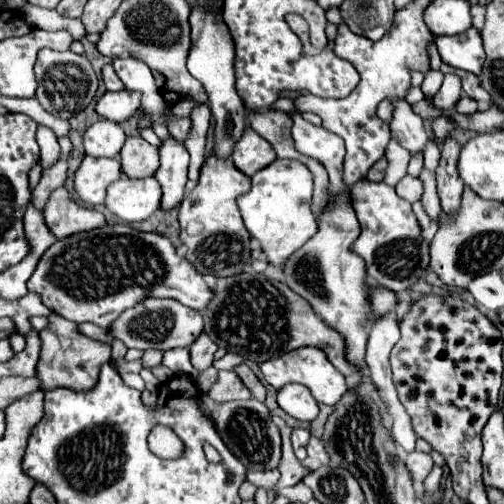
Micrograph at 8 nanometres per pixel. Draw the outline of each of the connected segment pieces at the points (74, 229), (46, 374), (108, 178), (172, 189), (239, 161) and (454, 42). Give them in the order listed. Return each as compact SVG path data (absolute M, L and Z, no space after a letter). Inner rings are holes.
M65 187L53 191L45 207L45 223L57 239L67 239L81 231L93 231L103 227L107 221L103 213L87 209L71 201Z
M57 313L49 315L49 325L39 333L39 337L43 341L43 351L41 363L37 365L37 377L41 379L43 389L73 387L73 391L89 391L89 387L93 387L99 379L101 365L111 357L111 347L77 335L77 325L61 319Z
M85 155L79 169L75 171L73 187L81 197L83 205L95 207L105 201L105 189L109 183L123 175L117 159L95 159Z
M169 139L169 141L163 141L163 145L159 147L159 155L161 155L161 167L157 169L155 177L163 189L161 211L169 213L175 207L179 207L185 197L189 153L185 151L183 143Z
M249 125L245 127L241 139L233 147L233 163L237 169L241 169L245 175L255 175L259 169L267 167L277 159L273 147L261 135L257 135Z
M469 27L467 31L455 37L437 37L437 49L443 63L455 69L481 75L485 51L483 51L481 35L475 27Z

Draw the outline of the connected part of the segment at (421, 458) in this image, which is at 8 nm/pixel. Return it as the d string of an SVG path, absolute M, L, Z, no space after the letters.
M417 451L417 453L409 453L409 455L405 457L405 465L407 465L407 469L411 471L413 481L415 481L415 483L421 483L421 481L429 475L429 471L431 471L431 467L433 467L433 459L431 459L429 453Z

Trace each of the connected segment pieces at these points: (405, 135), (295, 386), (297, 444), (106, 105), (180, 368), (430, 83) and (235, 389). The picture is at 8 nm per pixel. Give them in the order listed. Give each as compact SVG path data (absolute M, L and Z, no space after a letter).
M393 101L393 105L395 105L395 113L393 113L393 121L389 123L391 135L411 155L423 153L425 143L429 139L425 125L423 125L423 119L413 113L413 109L407 101Z
M289 383L283 389L279 389L277 403L287 415L295 417L297 421L305 421L305 423L313 421L319 413L317 401L313 399L311 391L299 383Z
M295 427L295 429L293 429L293 433L291 433L293 451L295 451L297 459L301 459L301 461L307 457L305 447L307 447L307 443L309 443L309 437L311 437L311 433L309 433L307 429L301 429L301 427Z
M123 89L123 91L117 91L117 93L109 93L109 91L107 91L107 93L97 101L95 111L97 111L103 119L109 119L109 121L115 121L115 123L123 123L123 121L127 121L131 115L135 115L135 113L139 111L139 107L141 107L139 95Z
M173 349L163 353L163 365L169 367L175 375L193 375L195 369L189 361L189 349Z
M431 69L431 71L425 75L425 81L423 81L421 89L423 89L423 93L425 93L425 95L435 95L435 93L439 91L441 83L443 83L443 73L441 73L441 71L433 71L433 69Z
M219 371L219 379L211 387L209 397L213 401L233 401L233 399L251 397L251 391L243 387L241 379L237 379L237 375L233 371Z

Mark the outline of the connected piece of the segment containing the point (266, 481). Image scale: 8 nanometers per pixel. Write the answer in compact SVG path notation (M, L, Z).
M271 469L271 471L247 471L247 481L257 485L257 487L263 487L263 489L269 489L277 483L279 479L279 471L277 469Z

